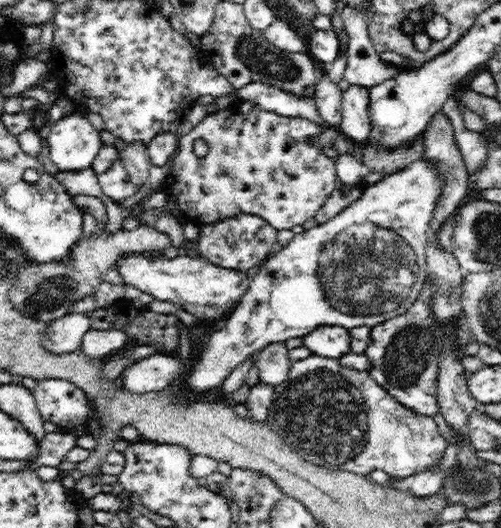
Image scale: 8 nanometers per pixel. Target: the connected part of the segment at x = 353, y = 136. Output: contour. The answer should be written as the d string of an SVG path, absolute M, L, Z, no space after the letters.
M351 85L343 91L341 102L341 124L337 130L351 141L363 145L371 130L369 112L369 89Z

